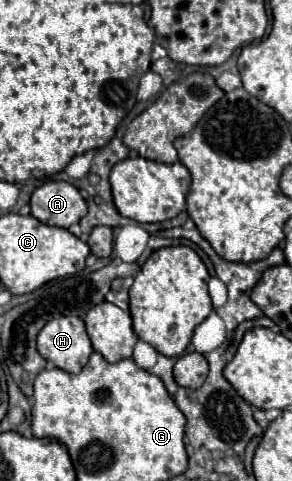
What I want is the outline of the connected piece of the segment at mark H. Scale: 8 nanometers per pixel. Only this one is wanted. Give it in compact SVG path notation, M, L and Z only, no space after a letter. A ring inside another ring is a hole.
M78 317L50 319L38 333L38 353L62 371L80 373L92 355L84 321Z

